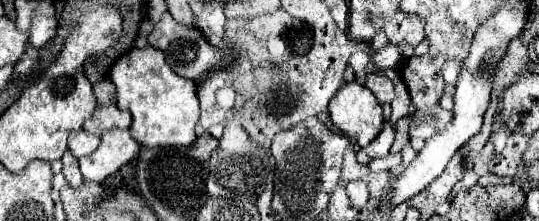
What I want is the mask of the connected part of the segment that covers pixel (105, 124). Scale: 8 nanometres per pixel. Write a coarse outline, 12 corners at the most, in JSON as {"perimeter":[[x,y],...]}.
{"perimeter":[[114,104],[98,106],[86,128],[100,134],[130,128],[132,116]]}

